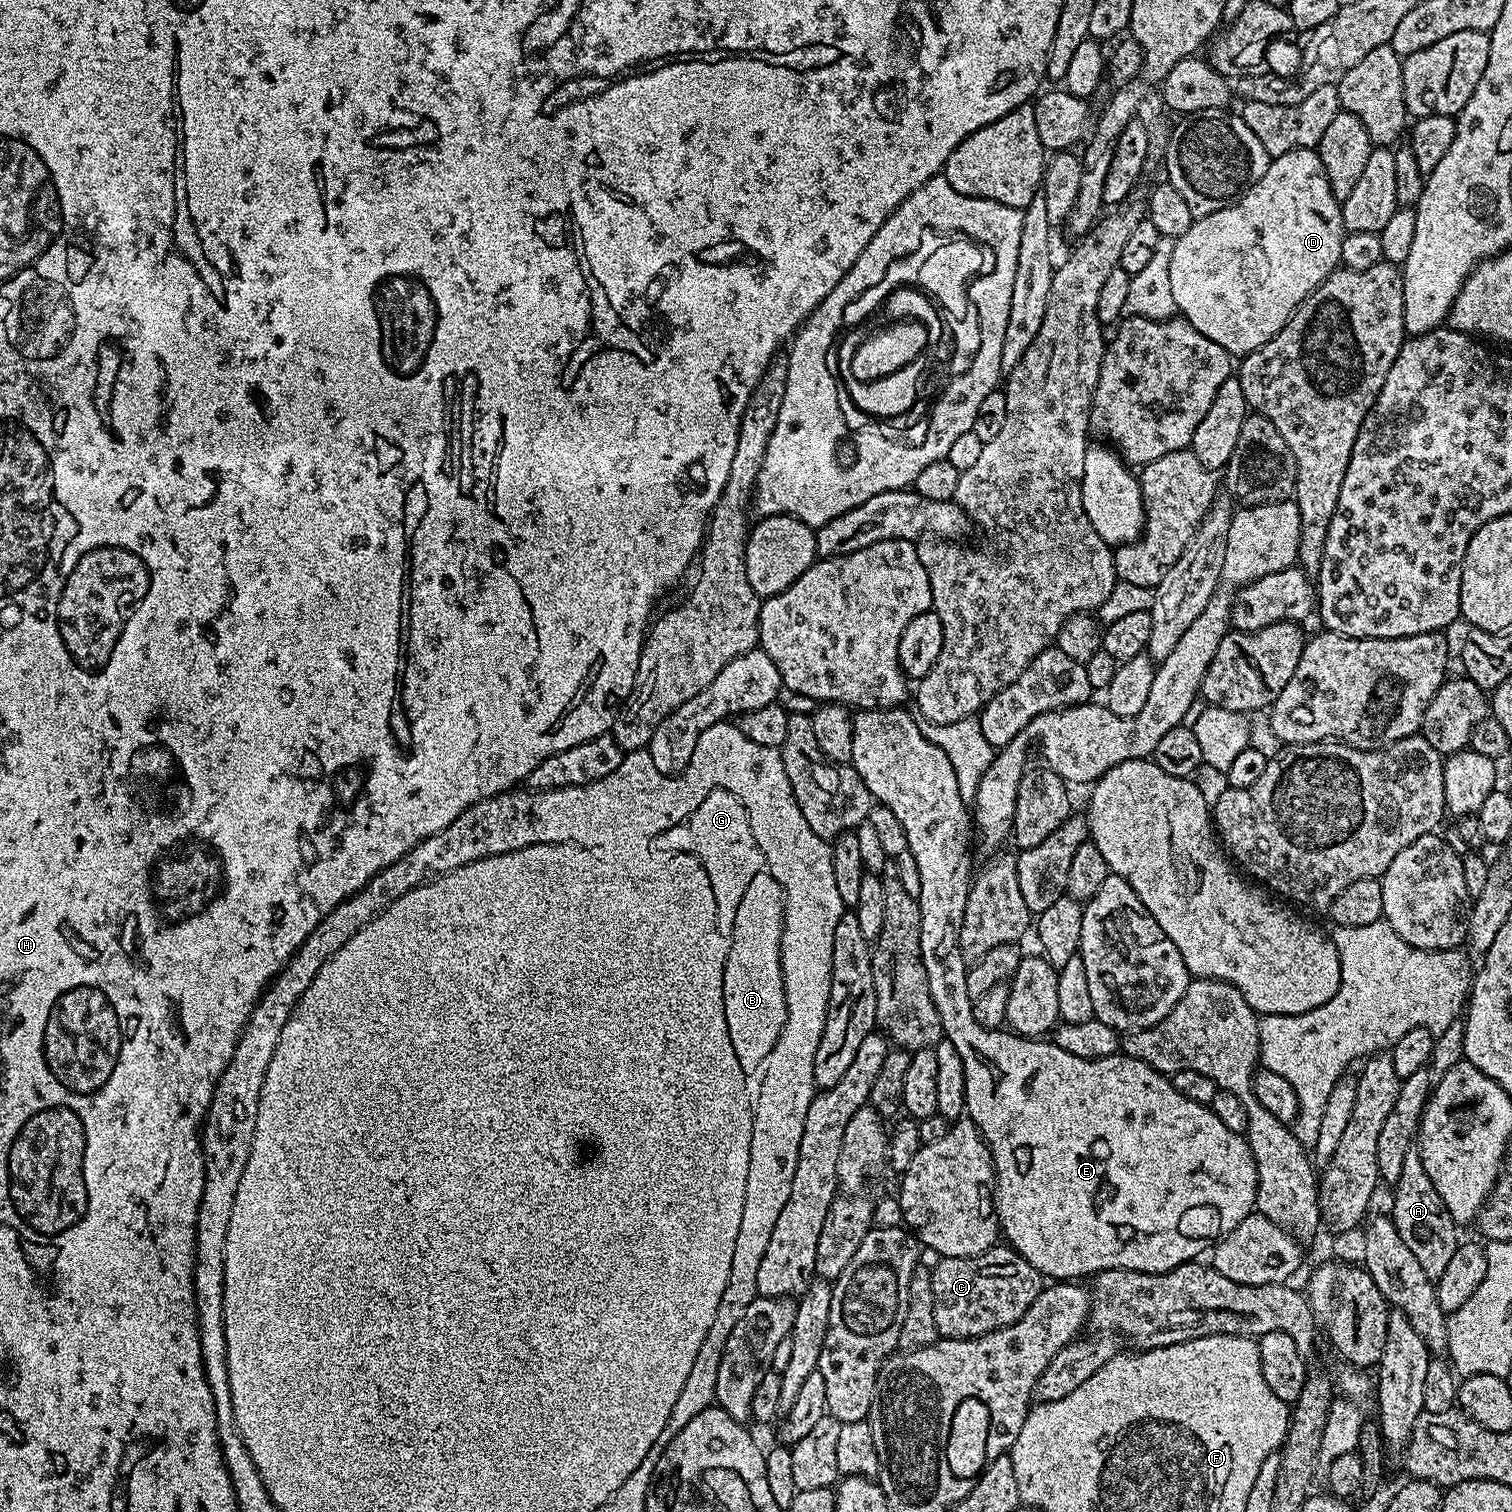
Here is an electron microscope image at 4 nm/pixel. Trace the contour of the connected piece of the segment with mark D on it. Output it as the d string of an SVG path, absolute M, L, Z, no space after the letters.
M1299 148L1290 150L1286 154L1269 159L1266 174L1258 182L1245 188L1244 193L1222 210L1214 210L1210 214L1193 219L1190 230L1186 234L1175 237L1176 245L1170 254L1170 290L1174 290L1174 302L1177 313L1183 319L1189 320L1210 342L1218 342L1233 357L1243 358L1248 353L1258 350L1294 314L1294 310L1307 298L1317 286L1324 281L1335 268L1341 267L1340 255L1342 254L1342 238L1344 237L1344 223L1342 222L1341 201L1334 198L1334 190L1330 190L1330 182L1326 178L1326 170L1322 166L1322 158L1316 148Z

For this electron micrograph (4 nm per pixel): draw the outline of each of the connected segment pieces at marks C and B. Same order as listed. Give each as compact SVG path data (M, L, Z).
M994 1246L988 1252L983 1252L977 1256L967 1256L966 1258L958 1258L957 1256L946 1256L941 1258L938 1266L932 1269L932 1293L934 1294L934 1322L938 1322L938 1330L940 1336L950 1340L965 1340L971 1336L981 1336L987 1332L993 1332L999 1328L1010 1326L1014 1322L1018 1322L1026 1314L1026 1310L1030 1310L1030 1306L1034 1302L1034 1298L1038 1298L1038 1294L1046 1286L1045 1281L1042 1279L1040 1272L1034 1266L1030 1266L1030 1262L1026 1262L1026 1258L1022 1258L1020 1253L1011 1246Z
M767 870L754 874L738 914L734 914L734 930L728 940L728 953L724 967L724 1009L726 1026L730 1030L730 1043L738 1054L738 1066L745 1074L759 1069L766 1054L774 1050L778 1038L788 1021L786 990L782 978L780 943L784 929L784 891Z

